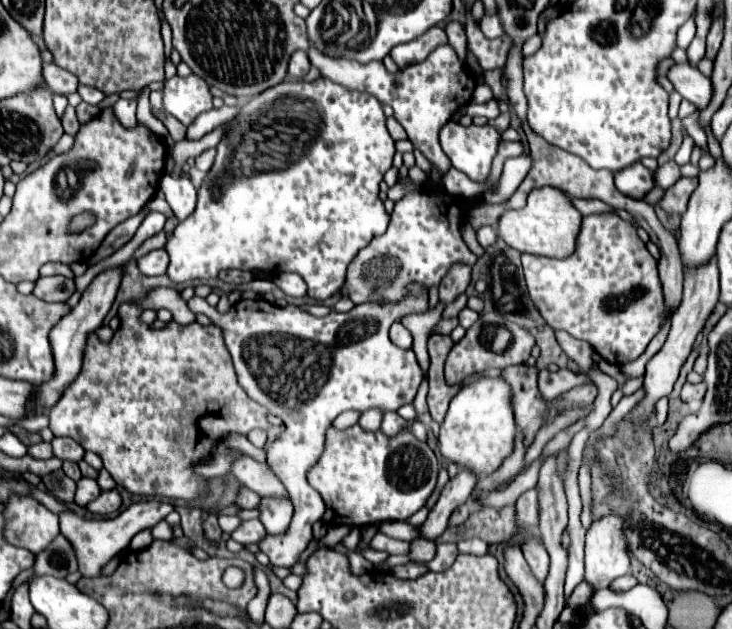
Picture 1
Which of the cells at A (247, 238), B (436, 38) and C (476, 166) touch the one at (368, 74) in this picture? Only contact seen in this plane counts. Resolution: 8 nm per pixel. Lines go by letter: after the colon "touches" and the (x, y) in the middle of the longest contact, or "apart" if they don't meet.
A: touches (352, 89)
B: touches (425, 57)
C: touches (441, 145)

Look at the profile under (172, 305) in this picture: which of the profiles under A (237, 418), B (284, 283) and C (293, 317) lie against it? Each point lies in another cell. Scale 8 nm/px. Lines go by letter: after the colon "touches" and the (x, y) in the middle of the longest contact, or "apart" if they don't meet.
A: touches (182, 324)
B: apart
C: touches (190, 308)

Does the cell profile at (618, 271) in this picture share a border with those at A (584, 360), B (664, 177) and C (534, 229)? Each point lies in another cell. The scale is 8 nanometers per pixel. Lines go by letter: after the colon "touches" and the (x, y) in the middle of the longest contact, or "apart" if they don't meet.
A: touches (577, 338)
B: apart
C: touches (555, 257)

